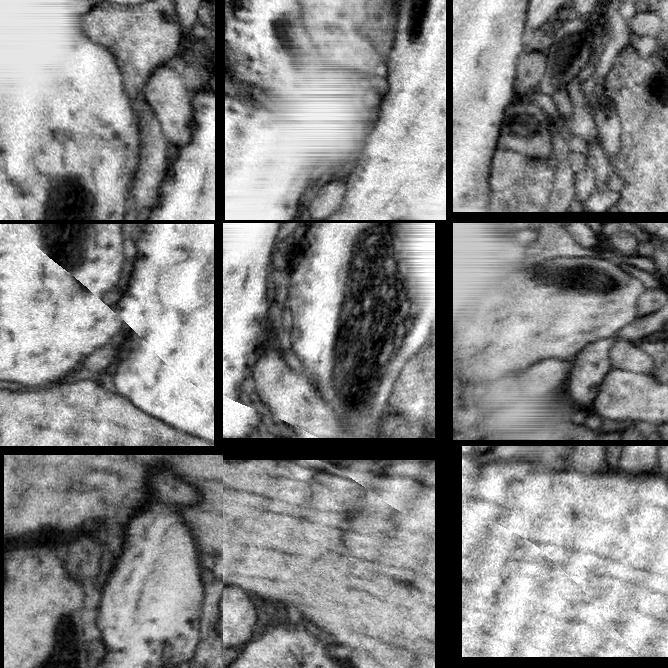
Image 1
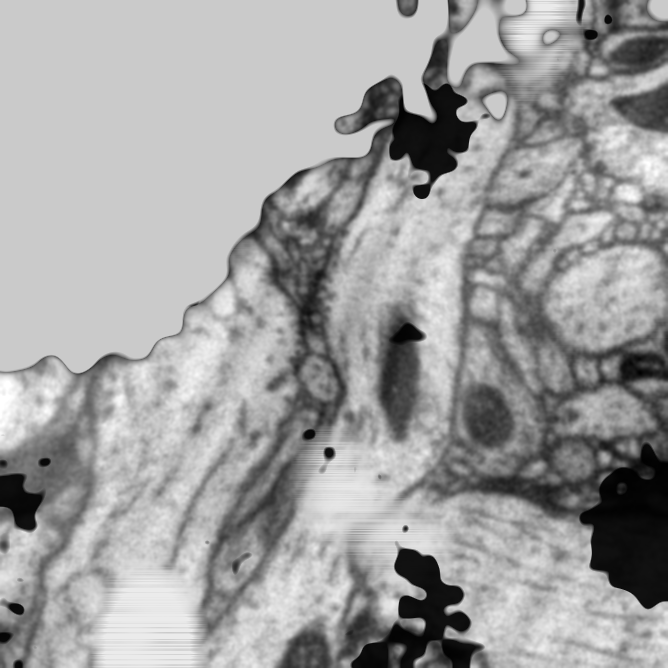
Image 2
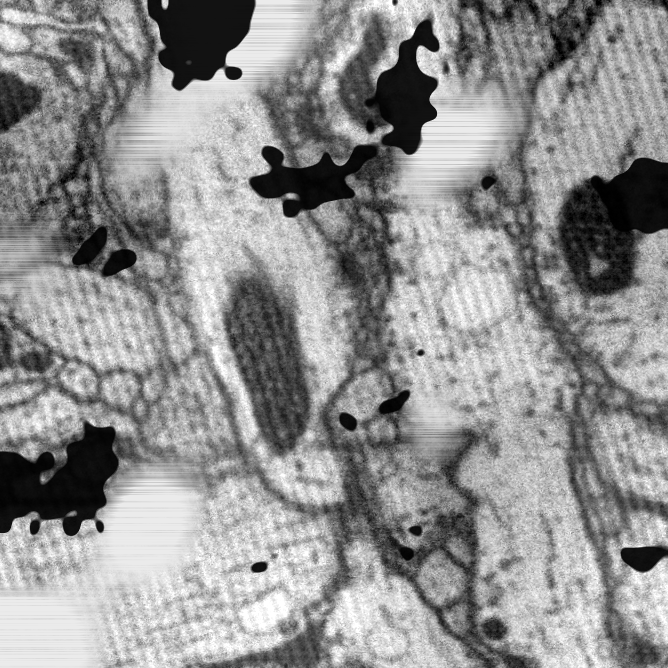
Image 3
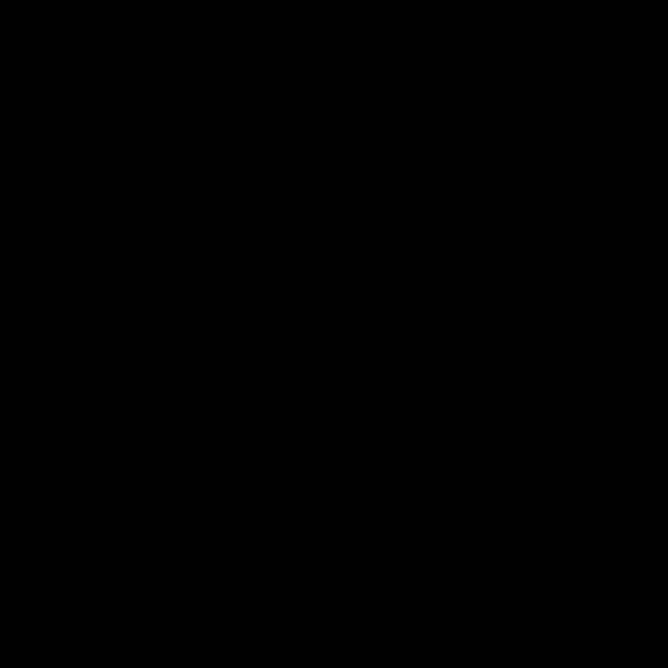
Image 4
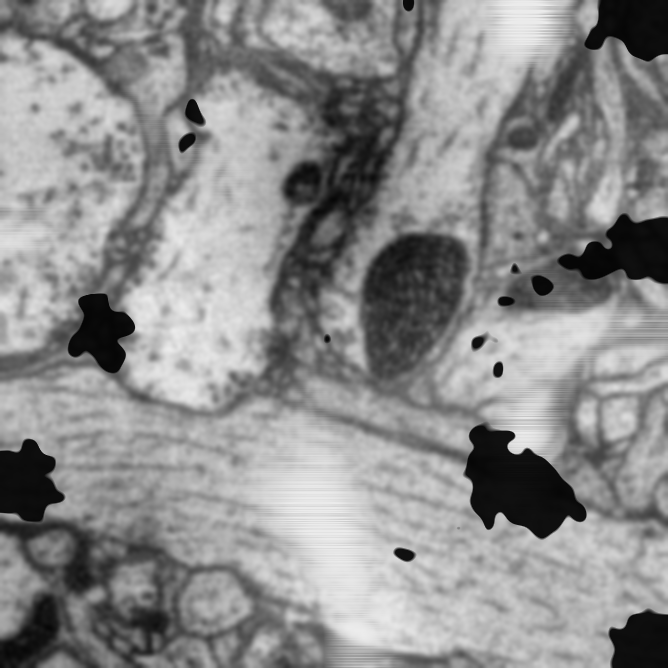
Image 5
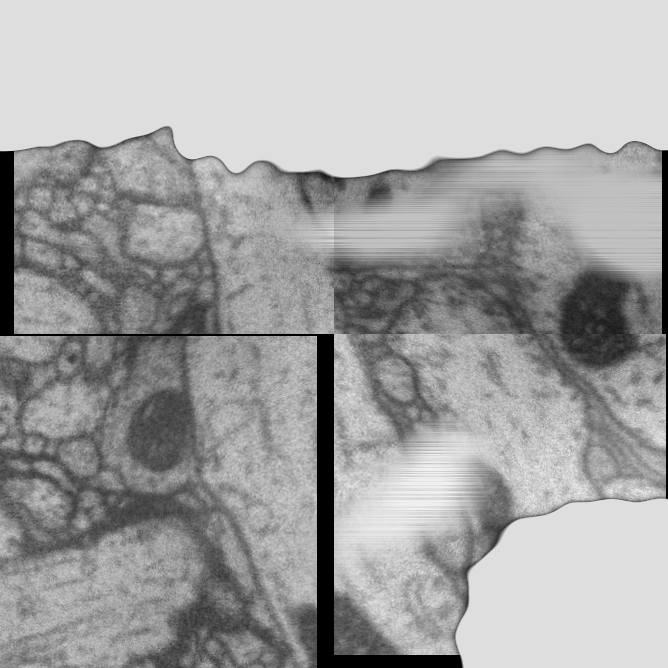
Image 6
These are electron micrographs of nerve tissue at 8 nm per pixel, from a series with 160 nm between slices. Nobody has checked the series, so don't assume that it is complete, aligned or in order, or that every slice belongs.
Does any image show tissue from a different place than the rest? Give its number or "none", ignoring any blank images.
none

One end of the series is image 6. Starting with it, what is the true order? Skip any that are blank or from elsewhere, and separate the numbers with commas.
6, 2, 3, 1, 5

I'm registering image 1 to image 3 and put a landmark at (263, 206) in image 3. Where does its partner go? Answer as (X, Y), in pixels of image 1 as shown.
(392, 186)

